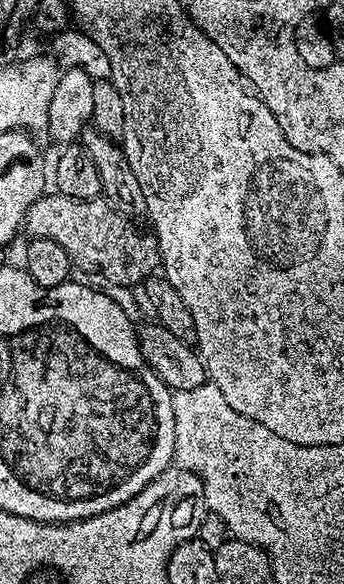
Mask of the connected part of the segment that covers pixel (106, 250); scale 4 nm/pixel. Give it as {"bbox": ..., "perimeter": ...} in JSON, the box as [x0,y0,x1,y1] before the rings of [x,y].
{"bbox":[24,194,160,285],"perimeter":[[[44,194],[36,201],[36,203],[28,209],[26,212],[26,223],[24,225],[25,231],[29,233],[31,237],[36,236],[47,236],[48,238],[52,238],[56,242],[60,242],[60,246],[64,246],[64,250],[70,255],[71,261],[75,265],[78,264],[83,268],[86,272],[99,272],[100,275],[103,276],[106,280],[111,280],[114,284],[138,284],[141,285],[143,281],[145,281],[146,277],[151,275],[155,271],[156,261],[159,259],[160,253],[158,250],[158,237],[153,234],[147,234],[145,236],[142,232],[129,232],[128,229],[122,228],[122,224],[120,221],[120,214],[115,210],[113,204],[107,202],[105,199],[99,198],[97,200],[73,200],[72,198],[68,198],[67,196],[61,194],[53,194],[54,196],[50,196],[51,194]]]}

